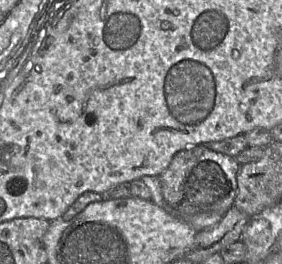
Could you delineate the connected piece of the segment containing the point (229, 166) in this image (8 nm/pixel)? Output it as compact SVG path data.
M204 145L181 150L174 155L168 168L159 176L163 198L172 208L173 215L186 222L197 232L211 228L214 225L197 229L190 221L190 218L195 215L215 213L224 216L234 204L237 194L237 174L239 169L240 165L234 157L212 151Z

